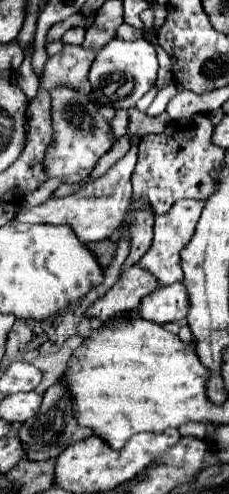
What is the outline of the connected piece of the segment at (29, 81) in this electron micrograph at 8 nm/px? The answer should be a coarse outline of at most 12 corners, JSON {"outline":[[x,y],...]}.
{"outline":[[33,42],[17,70],[17,83],[30,102],[37,94],[39,80],[31,60]]}

